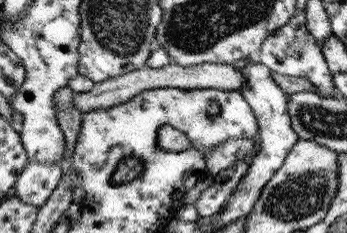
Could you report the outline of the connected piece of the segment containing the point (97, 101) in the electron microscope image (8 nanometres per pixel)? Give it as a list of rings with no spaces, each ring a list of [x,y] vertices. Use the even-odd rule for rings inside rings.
[[[175,62],[163,68],[143,66],[141,69],[119,75],[99,84],[94,84],[90,92],[73,93],[71,102],[81,113],[97,110],[107,110],[113,106],[124,104],[133,99],[137,94],[155,88],[181,88],[184,90],[215,88],[218,90],[240,90],[245,86],[245,76],[241,69],[232,65],[203,63],[202,65],[181,66]]]

